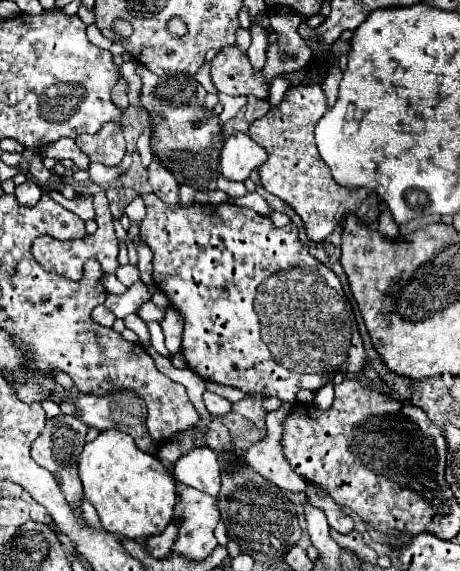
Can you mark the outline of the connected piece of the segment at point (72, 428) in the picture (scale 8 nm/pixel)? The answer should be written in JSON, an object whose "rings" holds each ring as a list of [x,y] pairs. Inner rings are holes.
{"rings":[[[60,414],[60,416],[56,416],[56,418],[46,420],[44,430],[42,430],[40,436],[32,442],[32,450],[30,450],[30,456],[36,460],[36,464],[52,472],[52,476],[54,476],[56,482],[60,484],[60,490],[62,490],[64,498],[68,498],[66,502],[68,502],[70,508],[72,508],[74,512],[78,512],[78,514],[82,514],[80,502],[82,502],[82,498],[84,498],[84,494],[82,494],[82,482],[80,482],[80,476],[78,476],[78,454],[80,454],[82,448],[84,448],[86,430],[88,430],[88,426],[86,426],[84,422],[80,422],[76,416]]]}

